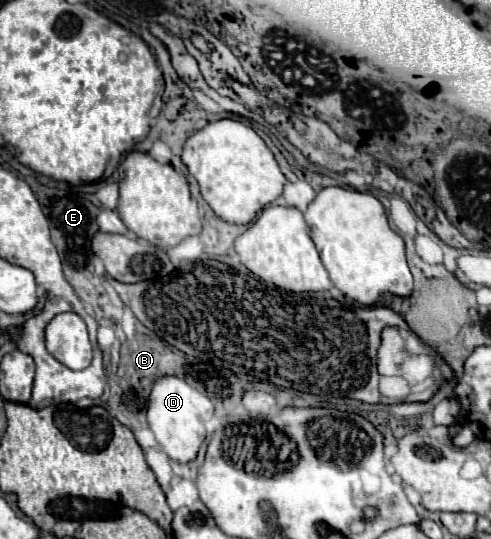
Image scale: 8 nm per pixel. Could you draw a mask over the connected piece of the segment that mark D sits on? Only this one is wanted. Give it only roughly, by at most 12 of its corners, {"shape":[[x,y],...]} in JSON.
{"shape":[[161,377],[147,421],[173,461],[207,437],[213,403],[183,379]]}

